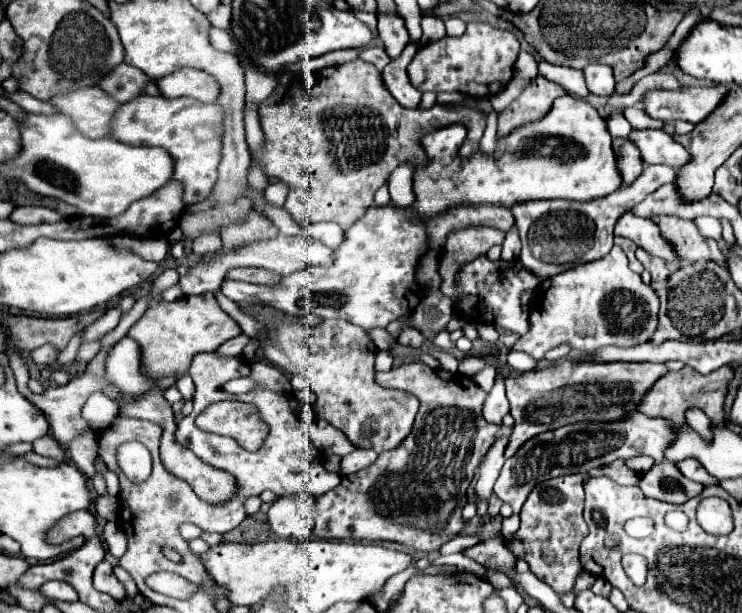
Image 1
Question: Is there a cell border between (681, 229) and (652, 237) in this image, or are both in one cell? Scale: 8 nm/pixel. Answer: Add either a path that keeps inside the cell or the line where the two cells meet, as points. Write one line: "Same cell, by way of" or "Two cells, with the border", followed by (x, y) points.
Two cells, with the border (651, 218), (661, 228), (662, 236), (666, 237), (674, 245), (674, 248), (677, 250), (679, 259), (681, 259), (682, 264)

